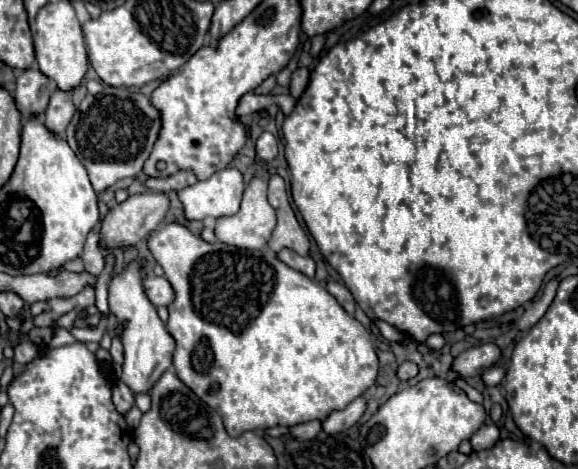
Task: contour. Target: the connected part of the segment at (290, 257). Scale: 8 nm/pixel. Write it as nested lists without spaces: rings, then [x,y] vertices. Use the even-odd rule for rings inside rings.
[[[284,248],[284,250],[278,252],[278,258],[280,258],[284,264],[288,264],[290,268],[294,268],[294,270],[306,274],[308,278],[314,278],[314,274],[316,274],[316,264],[314,264],[314,260],[312,260],[310,256],[298,256],[296,252]]]

